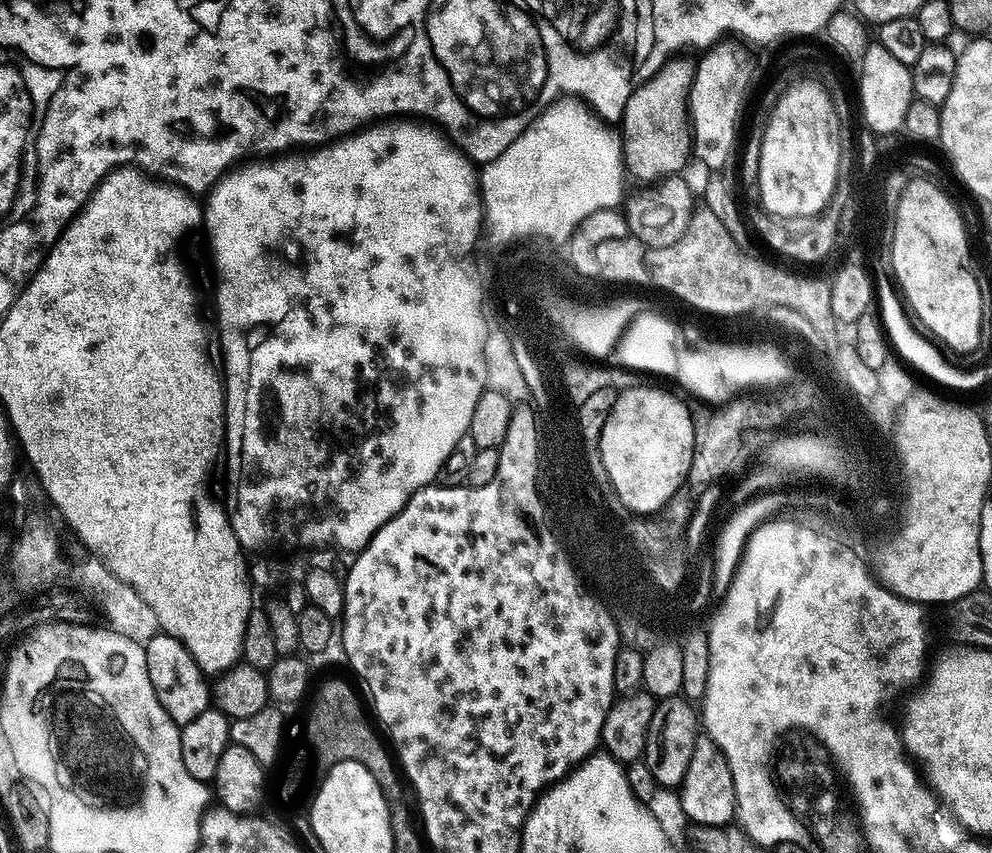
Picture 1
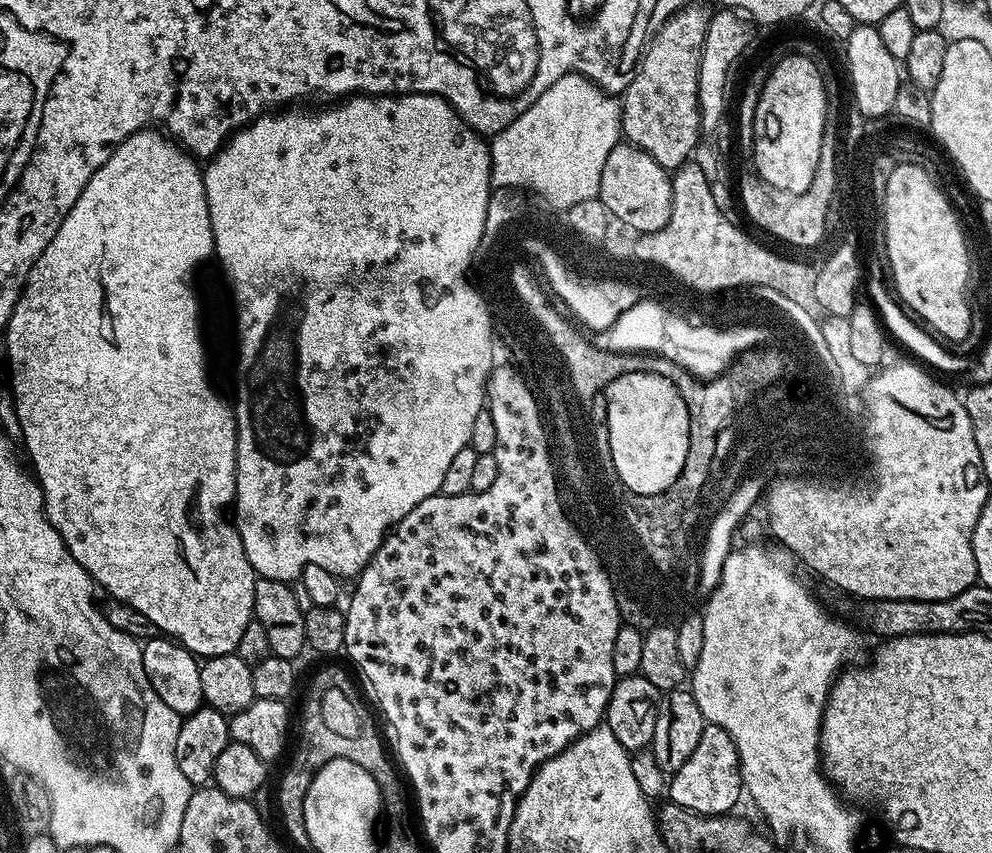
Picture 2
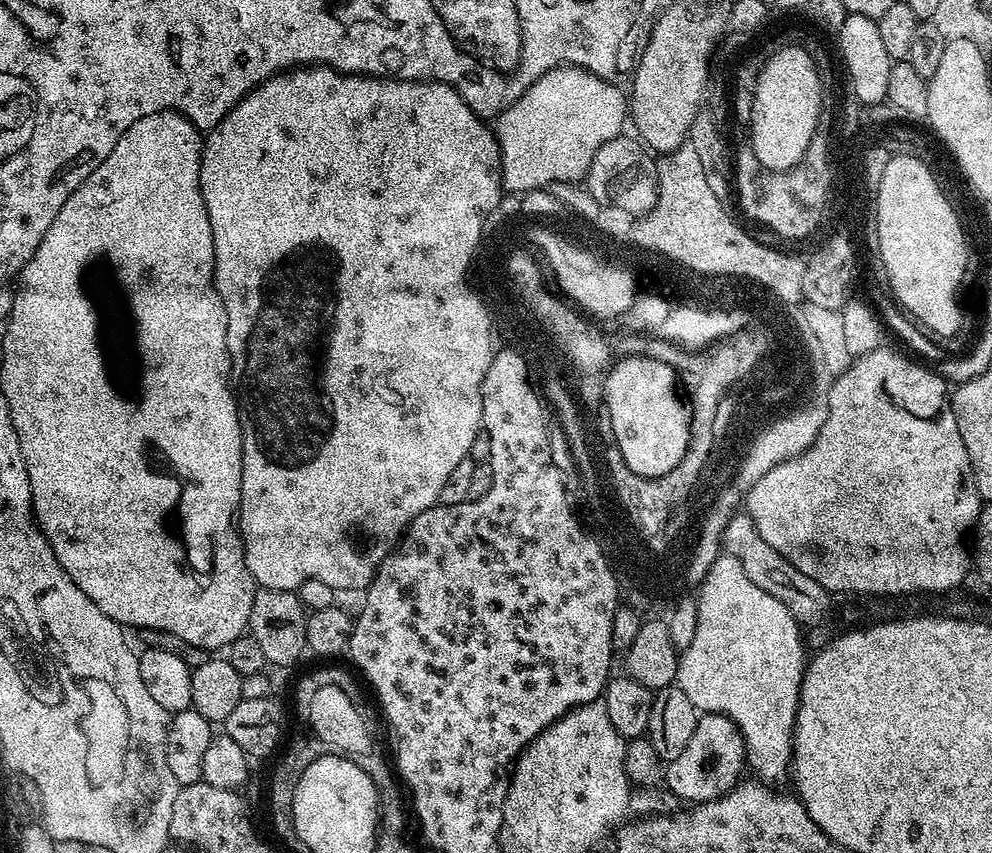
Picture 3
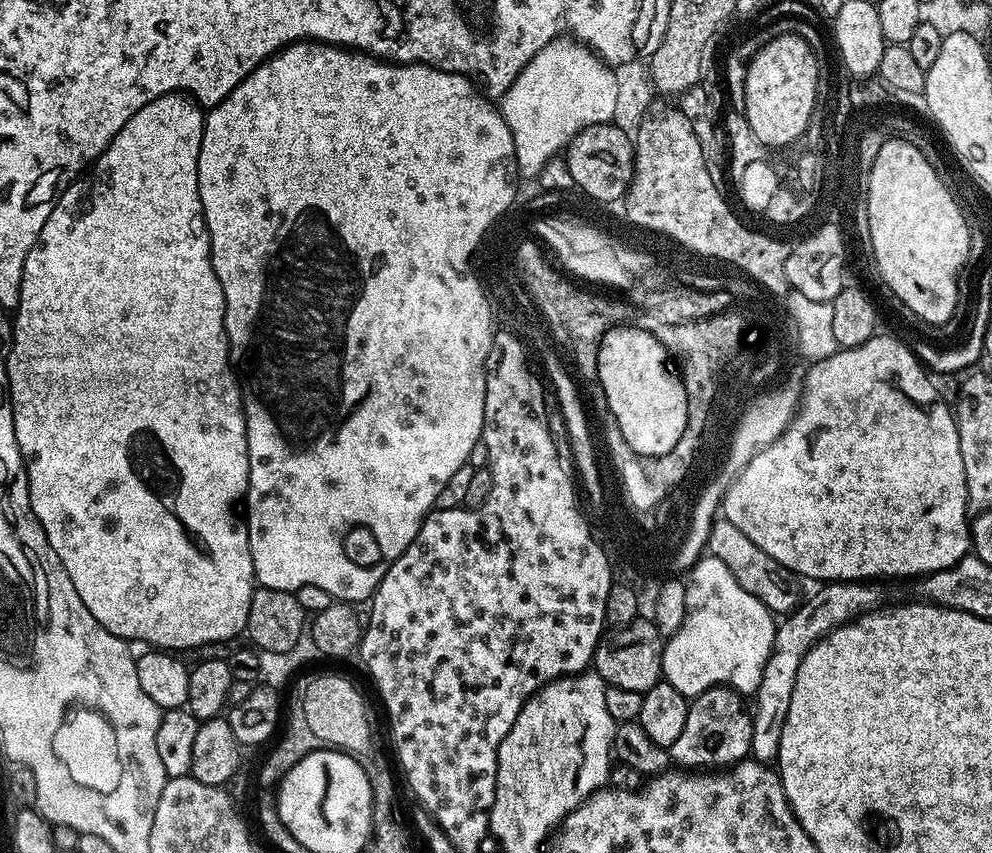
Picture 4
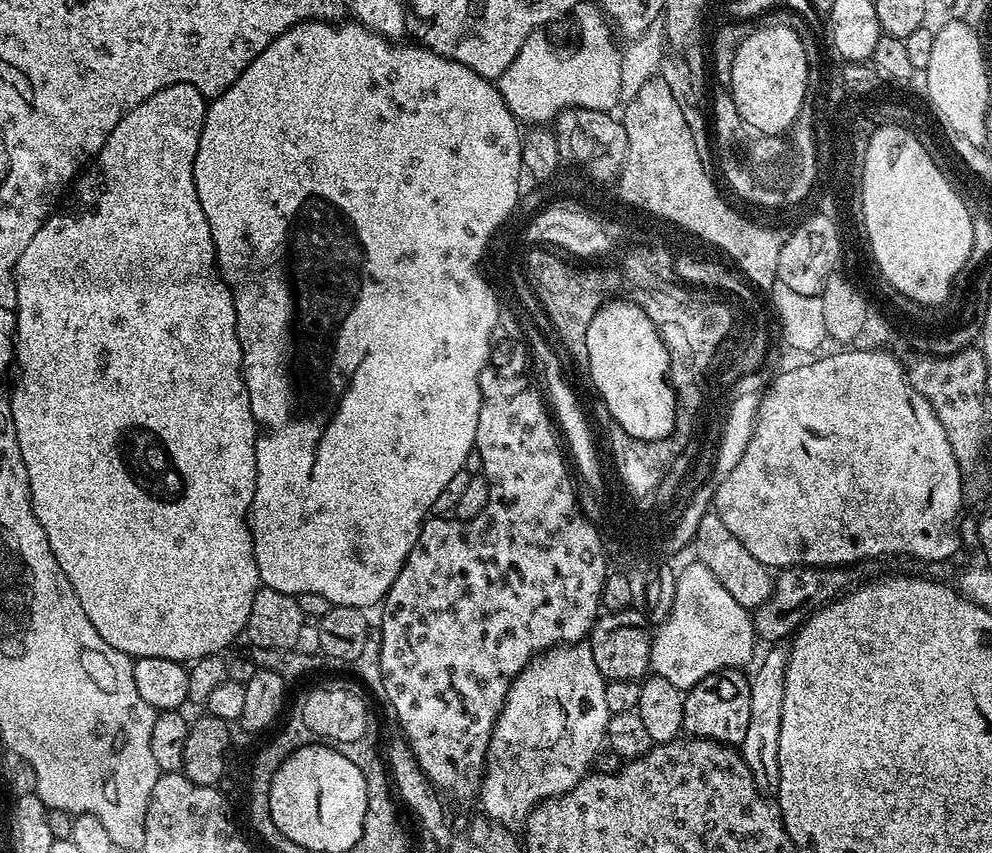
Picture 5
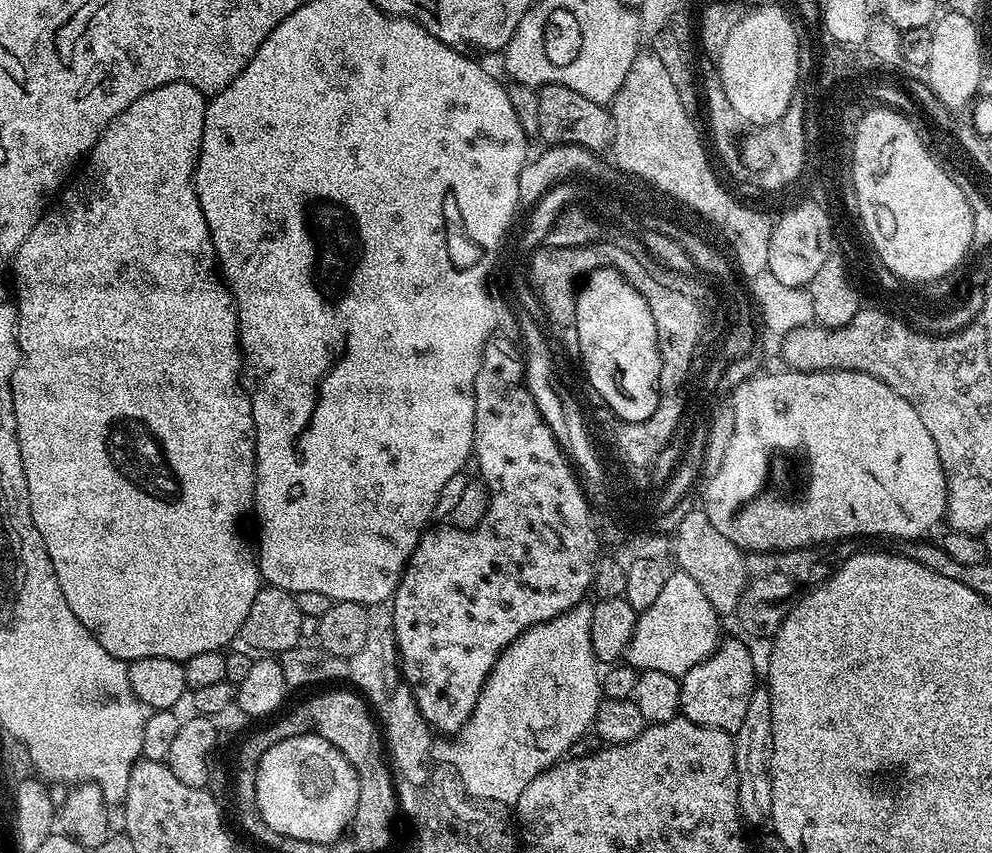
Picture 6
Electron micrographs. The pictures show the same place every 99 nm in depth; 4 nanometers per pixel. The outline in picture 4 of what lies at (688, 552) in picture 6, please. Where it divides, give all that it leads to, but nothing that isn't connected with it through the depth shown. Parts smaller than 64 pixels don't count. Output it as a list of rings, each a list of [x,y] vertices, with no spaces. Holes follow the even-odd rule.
[[[723,518],[714,520],[706,552],[707,555],[719,558],[730,569],[730,574],[738,578],[738,586],[758,598],[773,614],[787,614],[800,607],[801,581],[789,568],[782,567],[778,562],[774,562],[774,558],[758,550],[758,546],[754,546],[754,542],[750,542],[750,538],[746,538],[746,534],[742,534],[742,530],[734,526],[734,522]]]

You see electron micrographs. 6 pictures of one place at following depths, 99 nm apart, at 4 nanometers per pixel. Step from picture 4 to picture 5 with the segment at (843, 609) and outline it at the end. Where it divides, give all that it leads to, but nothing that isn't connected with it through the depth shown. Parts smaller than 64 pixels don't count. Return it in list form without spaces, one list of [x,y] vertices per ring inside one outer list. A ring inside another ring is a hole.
[[[772,646],[750,672],[750,722],[746,726],[746,738],[738,746],[746,766],[761,793],[775,793],[778,786],[778,733],[782,731],[782,694],[786,682],[788,648]]]

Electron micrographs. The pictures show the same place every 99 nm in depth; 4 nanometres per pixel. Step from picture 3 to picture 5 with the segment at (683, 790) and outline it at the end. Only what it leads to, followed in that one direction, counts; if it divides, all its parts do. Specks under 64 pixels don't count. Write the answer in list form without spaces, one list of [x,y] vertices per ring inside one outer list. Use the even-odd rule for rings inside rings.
[[[723,668],[687,689],[684,697],[683,731],[697,740],[739,746],[750,722],[750,679],[739,668]]]

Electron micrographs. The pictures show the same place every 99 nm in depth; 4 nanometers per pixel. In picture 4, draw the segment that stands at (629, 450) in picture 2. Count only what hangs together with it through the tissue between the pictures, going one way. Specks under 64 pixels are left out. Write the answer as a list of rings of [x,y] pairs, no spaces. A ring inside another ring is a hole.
[[[612,328],[600,343],[596,379],[608,403],[607,411],[611,419],[637,456],[654,457],[674,450],[688,425],[688,395],[662,342],[658,342],[649,332],[637,328]]]

